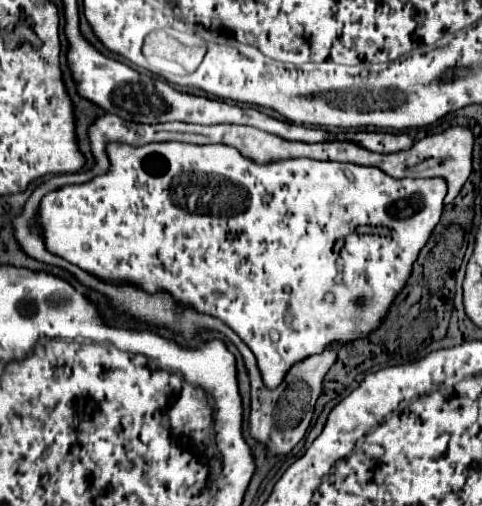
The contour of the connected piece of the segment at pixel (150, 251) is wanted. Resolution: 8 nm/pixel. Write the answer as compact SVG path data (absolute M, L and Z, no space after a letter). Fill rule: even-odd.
M153 142L139 148L125 144L109 144L109 158L111 158L109 174L97 176L87 184L65 186L57 192L47 194L41 200L39 222L45 228L47 250L65 258L67 262L71 260L71 264L83 266L83 270L89 270L91 274L97 274L103 280L121 280L121 282L127 280L141 286L147 292L165 288L183 304L191 304L199 312L221 318L253 350L253 354L257 356L263 382L265 386L271 388L285 378L285 372L289 370L289 366L293 366L293 362L299 362L309 354L319 354L333 340L347 344L349 340L367 336L371 330L379 326L381 318L389 310L389 304L407 282L419 250L425 246L433 228L437 226L443 212L443 200L447 194L447 182L443 178L395 180L373 166L357 166L357 164L329 162L329 160L319 162L311 158L295 158L285 162L273 162L269 166L257 166L245 160L237 148L221 146L221 144L195 146L181 142ZM357 298L363 300L361 306L353 304ZM285 314L293 316L291 324L285 322Z

